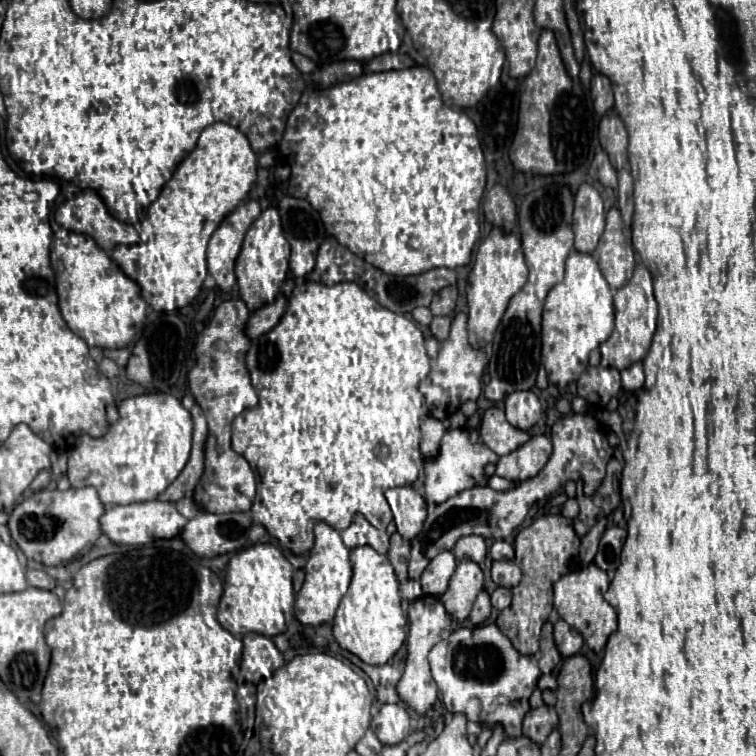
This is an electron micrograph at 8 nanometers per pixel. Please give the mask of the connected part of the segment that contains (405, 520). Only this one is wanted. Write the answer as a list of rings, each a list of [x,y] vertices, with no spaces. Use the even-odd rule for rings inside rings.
[[[412,486],[390,488],[384,492],[384,496],[390,504],[398,534],[404,536],[404,540],[412,540],[424,526],[427,517],[426,500]]]

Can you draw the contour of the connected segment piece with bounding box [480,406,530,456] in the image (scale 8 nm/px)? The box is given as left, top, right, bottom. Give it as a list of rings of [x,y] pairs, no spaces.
[[[494,406],[484,412],[482,426],[480,426],[480,438],[494,454],[506,456],[514,452],[518,446],[522,446],[524,442],[528,442],[530,434],[510,426],[504,412]]]

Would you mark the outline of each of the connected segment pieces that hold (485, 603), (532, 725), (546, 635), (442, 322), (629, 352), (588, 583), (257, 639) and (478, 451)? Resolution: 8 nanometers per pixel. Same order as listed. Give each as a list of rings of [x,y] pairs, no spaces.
[[[482,592],[478,598],[476,598],[476,604],[472,608],[472,614],[470,614],[470,622],[474,626],[480,626],[484,624],[488,618],[490,618],[490,612],[492,612],[492,606],[490,606],[490,596],[486,592]]]
[[[540,706],[540,708],[534,708],[526,714],[524,718],[524,736],[528,736],[530,740],[536,740],[536,744],[542,744],[548,734],[558,726],[558,716],[556,716],[556,710],[552,706]]]
[[[546,622],[544,628],[542,628],[542,636],[540,636],[540,654],[538,656],[538,662],[540,662],[540,670],[544,674],[550,674],[554,670],[560,668],[562,664],[562,658],[560,654],[556,652],[556,646],[554,646],[554,638],[552,638],[552,622]]]
[[[436,316],[434,320],[432,320],[432,324],[430,324],[430,330],[432,330],[432,334],[436,336],[436,340],[446,340],[448,338],[448,332],[450,332],[450,322],[452,322],[452,318],[450,316]]]
[[[638,264],[632,277],[628,280],[628,284],[624,284],[614,294],[614,312],[616,312],[616,328],[614,328],[612,336],[600,346],[600,365],[624,370],[630,364],[640,362],[646,356],[656,331],[658,308],[656,308],[656,299],[654,298],[652,274],[646,270],[646,266]]]
[[[596,564],[580,572],[566,574],[554,584],[554,608],[558,616],[564,622],[568,622],[572,628],[576,628],[584,636],[588,648],[594,650],[596,654],[602,652],[602,648],[608,642],[608,636],[616,630],[616,610],[604,600],[604,592],[608,590],[608,584],[610,582],[606,572],[600,570]]]
[[[246,634],[242,636],[244,652],[240,662],[240,674],[246,682],[258,684],[260,680],[270,678],[280,666],[284,666],[282,654],[268,636]]]
[[[458,428],[458,430],[446,430],[438,454],[434,458],[426,458],[424,460],[424,472],[426,472],[426,500],[434,502],[434,504],[442,504],[448,498],[460,494],[466,488],[474,488],[474,486],[484,486],[486,484],[486,476],[484,476],[484,466],[486,464],[486,446],[476,442],[470,442],[468,430],[466,428]]]

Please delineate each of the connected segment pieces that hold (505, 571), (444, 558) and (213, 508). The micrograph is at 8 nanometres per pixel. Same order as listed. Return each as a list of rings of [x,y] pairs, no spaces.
[[[502,560],[502,562],[494,562],[490,576],[494,580],[496,586],[504,586],[504,588],[514,588],[518,586],[520,578],[522,578],[522,570],[518,564],[510,562],[510,560]]]
[[[448,550],[440,552],[422,572],[422,578],[420,578],[422,592],[428,596],[442,596],[448,590],[448,582],[450,582],[450,576],[454,574],[454,568],[456,568],[454,554]]]
[[[242,300],[222,302],[208,328],[196,340],[196,366],[188,374],[190,392],[196,404],[202,408],[208,420],[208,440],[206,440],[206,468],[202,484],[197,485],[193,499],[196,505],[206,512],[224,514],[224,512],[248,512],[256,496],[256,476],[248,460],[236,454],[230,446],[230,424],[236,414],[256,406],[258,396],[250,382],[246,368],[246,352],[250,348],[250,338],[246,336],[246,322],[250,310]]]

